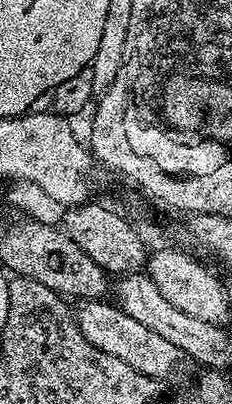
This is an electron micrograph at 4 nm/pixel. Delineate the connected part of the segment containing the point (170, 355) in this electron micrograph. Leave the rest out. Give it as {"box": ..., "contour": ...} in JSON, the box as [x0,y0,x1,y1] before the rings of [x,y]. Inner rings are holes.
{"box":[74,300,185,380],"contour":[[[83,300],[74,311],[75,323],[81,328],[81,334],[93,348],[101,348],[101,352],[109,352],[109,356],[117,356],[124,364],[129,364],[137,372],[150,378],[167,380],[167,377],[185,362],[185,355],[174,344],[169,344],[165,336],[145,328],[133,316],[129,316],[111,300]]]}

